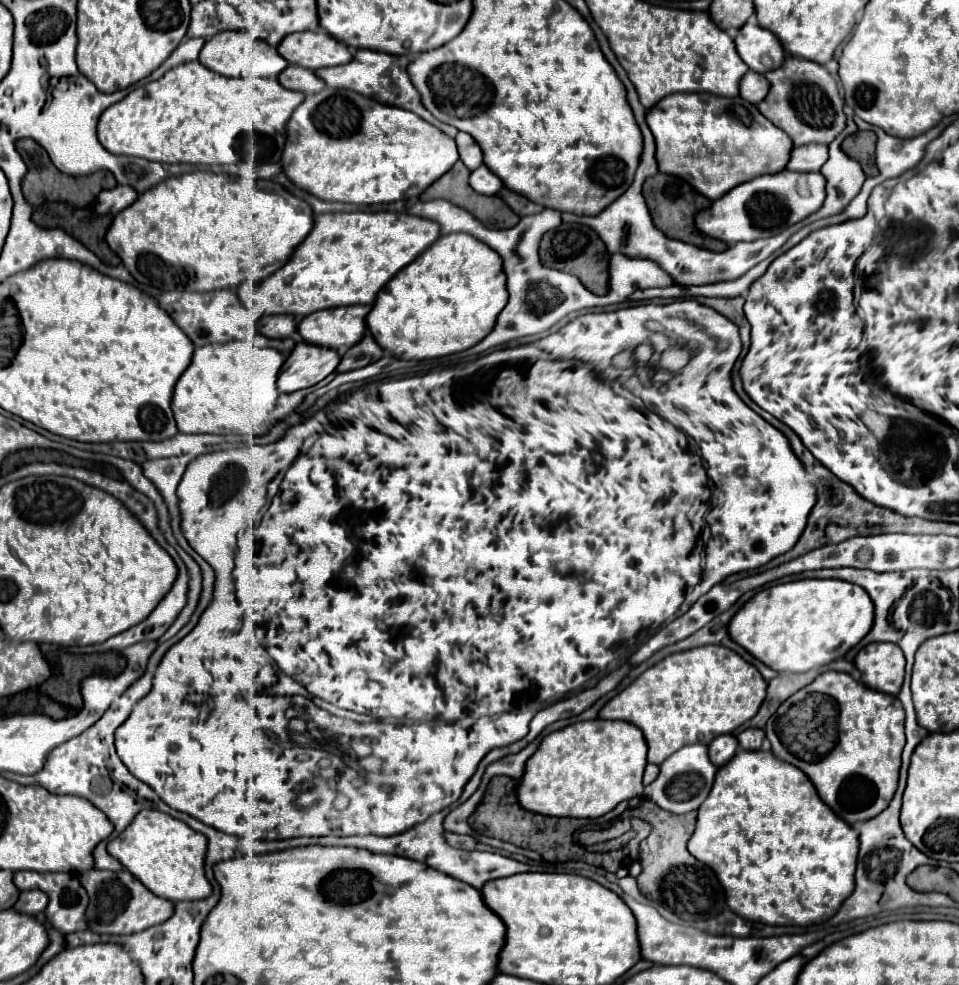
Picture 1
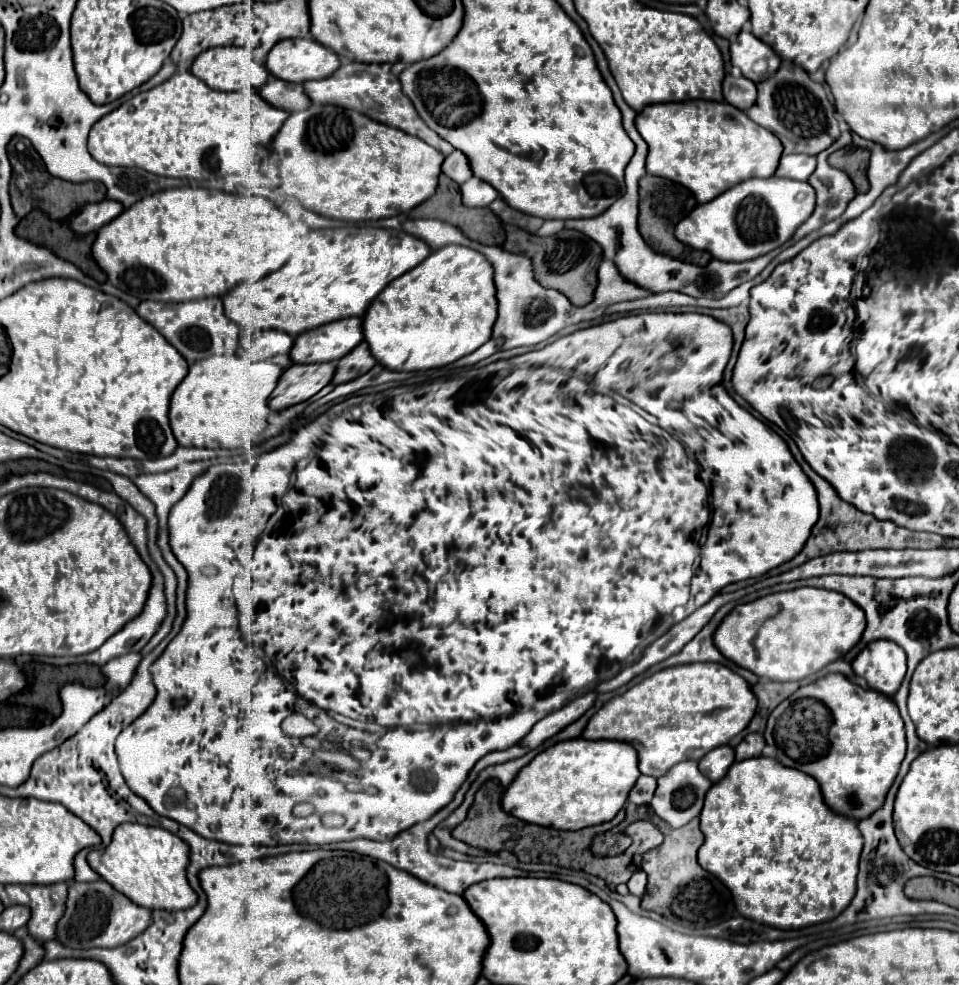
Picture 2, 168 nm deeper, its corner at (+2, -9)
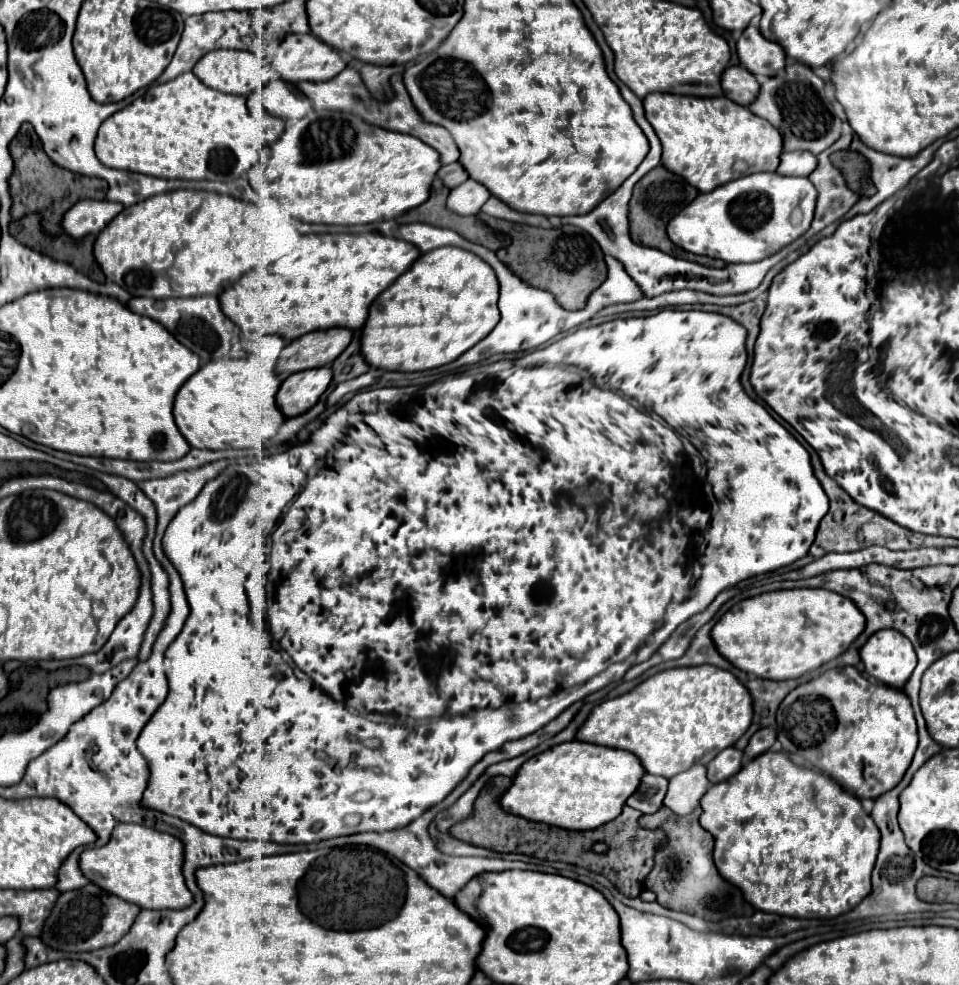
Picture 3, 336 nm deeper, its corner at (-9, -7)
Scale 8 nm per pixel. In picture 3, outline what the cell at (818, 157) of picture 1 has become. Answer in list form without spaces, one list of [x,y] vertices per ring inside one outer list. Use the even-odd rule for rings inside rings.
[[[791,151],[781,155],[781,163],[777,171],[781,175],[809,175],[817,167],[817,157],[813,153],[801,153],[801,151]]]

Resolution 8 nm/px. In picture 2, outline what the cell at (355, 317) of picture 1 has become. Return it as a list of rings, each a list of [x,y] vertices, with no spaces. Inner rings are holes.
[[[340,319],[338,323],[326,323],[314,331],[306,331],[296,337],[290,351],[292,363],[324,363],[338,361],[350,347],[362,341],[362,319]]]

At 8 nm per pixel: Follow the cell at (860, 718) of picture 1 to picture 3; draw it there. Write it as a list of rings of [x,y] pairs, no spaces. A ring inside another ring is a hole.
[[[841,667],[829,669],[821,677],[795,687],[783,699],[777,711],[777,739],[787,753],[799,755],[829,777],[835,777],[855,797],[875,801],[881,793],[893,789],[905,775],[905,769],[909,769],[917,749],[917,723],[911,701],[901,689],[871,683],[855,667]]]

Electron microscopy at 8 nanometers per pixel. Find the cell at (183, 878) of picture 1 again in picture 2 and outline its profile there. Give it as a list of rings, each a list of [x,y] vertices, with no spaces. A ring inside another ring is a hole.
[[[138,823],[118,825],[108,847],[92,849],[88,853],[88,865],[118,893],[146,909],[178,911],[188,909],[198,901],[186,879],[186,843],[162,827]]]

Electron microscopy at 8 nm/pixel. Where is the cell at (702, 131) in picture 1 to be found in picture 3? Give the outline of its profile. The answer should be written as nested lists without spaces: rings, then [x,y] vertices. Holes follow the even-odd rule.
[[[651,93],[643,99],[645,117],[663,145],[663,165],[685,177],[701,193],[757,171],[775,171],[783,153],[781,133],[727,97],[685,97]]]

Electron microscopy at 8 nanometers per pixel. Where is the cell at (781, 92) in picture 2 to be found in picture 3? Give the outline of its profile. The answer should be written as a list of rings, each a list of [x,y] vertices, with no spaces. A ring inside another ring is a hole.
[[[803,63],[787,65],[777,77],[767,79],[761,85],[759,97],[749,105],[749,111],[755,115],[761,115],[767,119],[783,137],[785,151],[811,151],[811,153],[821,153],[821,145],[833,145],[841,137],[841,125],[843,119],[835,113],[833,101],[829,99],[825,91],[823,79],[819,79],[811,67]],[[809,145],[809,147],[803,147]],[[819,145],[819,147],[817,147]]]

